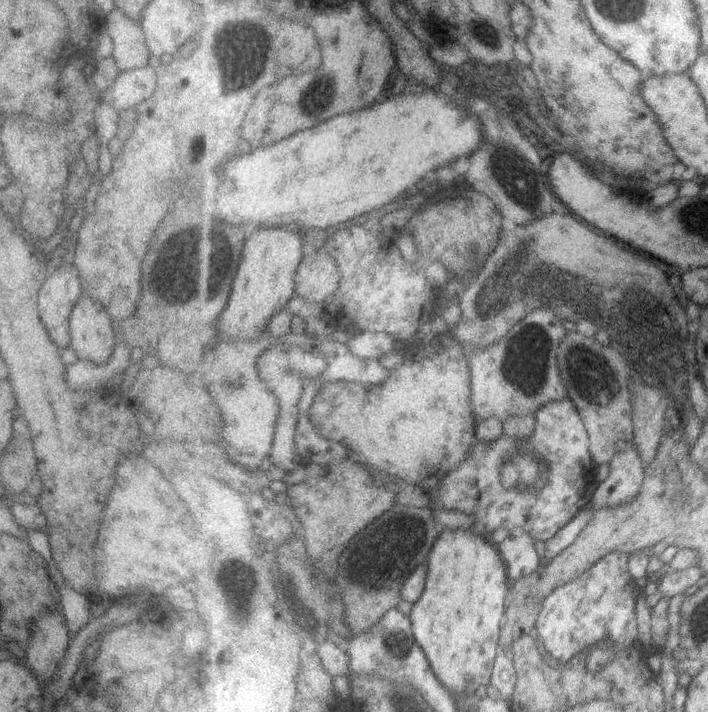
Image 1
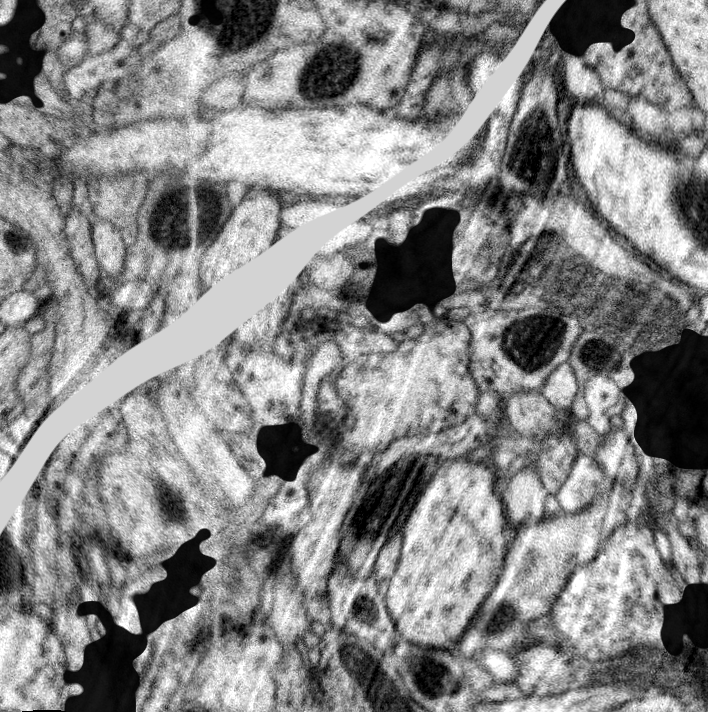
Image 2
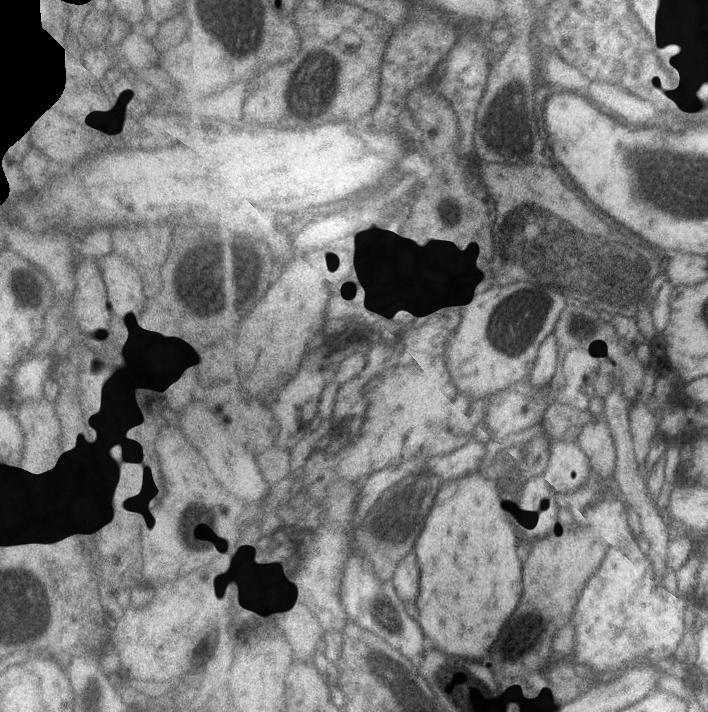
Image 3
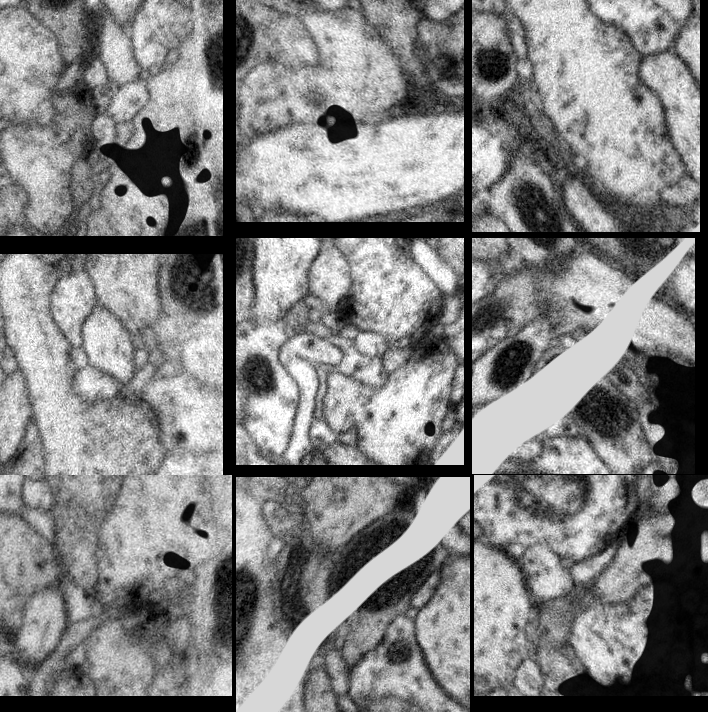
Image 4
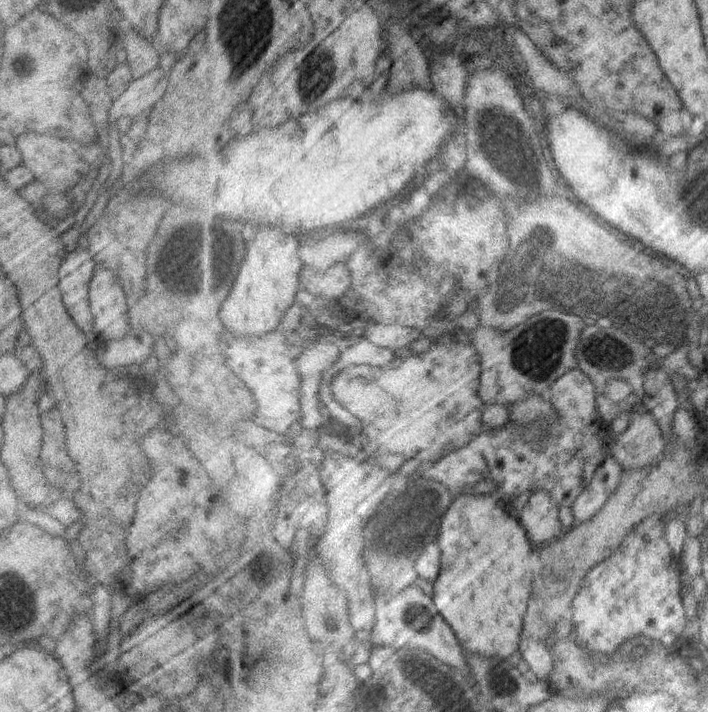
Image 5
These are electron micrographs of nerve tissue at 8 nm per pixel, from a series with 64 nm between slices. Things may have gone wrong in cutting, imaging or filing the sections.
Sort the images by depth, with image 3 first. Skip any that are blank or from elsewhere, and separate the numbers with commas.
3, 2, 5, 1, 4

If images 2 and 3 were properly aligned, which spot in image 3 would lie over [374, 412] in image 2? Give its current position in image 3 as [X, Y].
[382, 425]

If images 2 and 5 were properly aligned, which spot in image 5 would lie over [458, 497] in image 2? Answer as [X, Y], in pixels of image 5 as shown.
[478, 520]

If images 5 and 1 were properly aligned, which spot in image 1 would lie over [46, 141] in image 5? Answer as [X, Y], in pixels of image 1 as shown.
[31, 132]

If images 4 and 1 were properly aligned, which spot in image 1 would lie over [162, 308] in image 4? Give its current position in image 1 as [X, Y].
[145, 296]

